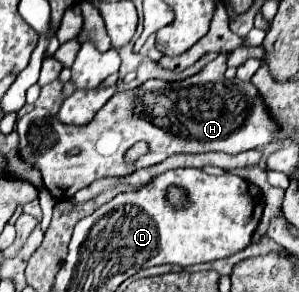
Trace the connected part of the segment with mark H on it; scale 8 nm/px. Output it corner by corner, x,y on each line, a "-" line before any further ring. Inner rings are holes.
220,54
214,62
202,68
192,78
186,78
182,82
164,82
164,80
148,80
142,86
126,92
116,92
94,116
90,124
86,126
68,126
62,124
56,116
48,116
46,108
34,108
32,112
24,114
18,120
18,134
20,134
20,156
24,162
36,166
42,172
46,190
56,198
72,198
78,190
90,186
94,180
100,178
122,178
130,176
140,168
148,168
154,164
164,162
168,156
174,154
204,154
204,152
226,152
226,154
240,154
246,150
262,148
266,144
272,144
280,138
280,126
278,120
270,114
268,106
262,102
262,96
252,86
252,82
232,80
228,82
224,78
226,72
226,54
-
136,142
146,142
148,152
134,160
126,160
126,150
134,146
-
70,148
80,148
78,156
68,156

